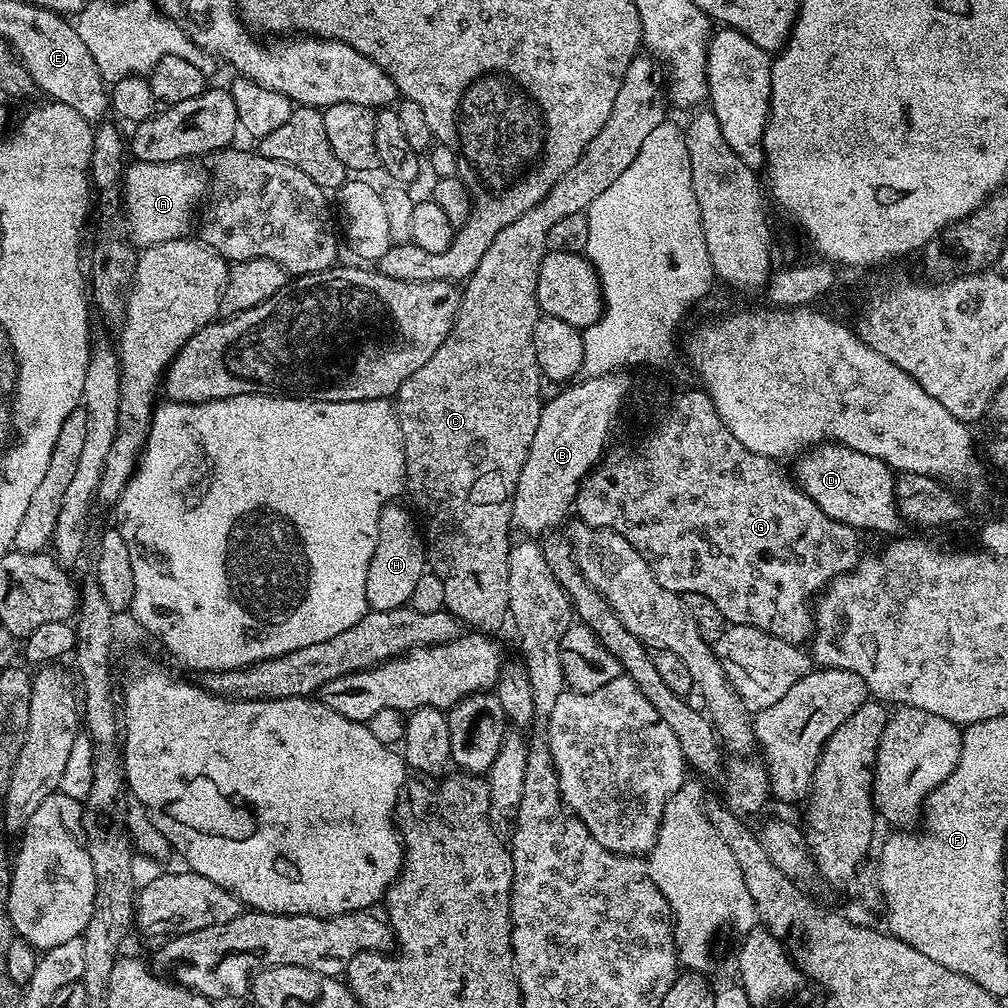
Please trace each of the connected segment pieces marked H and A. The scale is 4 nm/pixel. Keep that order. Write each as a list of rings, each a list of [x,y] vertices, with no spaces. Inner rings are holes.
[[[396,502],[384,505],[378,518],[378,542],[374,546],[374,558],[370,558],[370,570],[366,570],[366,598],[369,609],[374,612],[405,607],[410,594],[414,594],[418,578],[422,578],[426,571],[426,544],[421,529],[413,513],[398,505]]]
[[[133,159],[125,167],[122,185],[122,219],[128,223],[127,239],[137,249],[158,246],[162,242],[178,240],[189,235],[188,227],[192,224],[192,215],[196,206],[203,200],[204,194],[210,190],[210,176],[199,168],[199,163],[192,160],[175,160],[174,162],[142,162]]]

